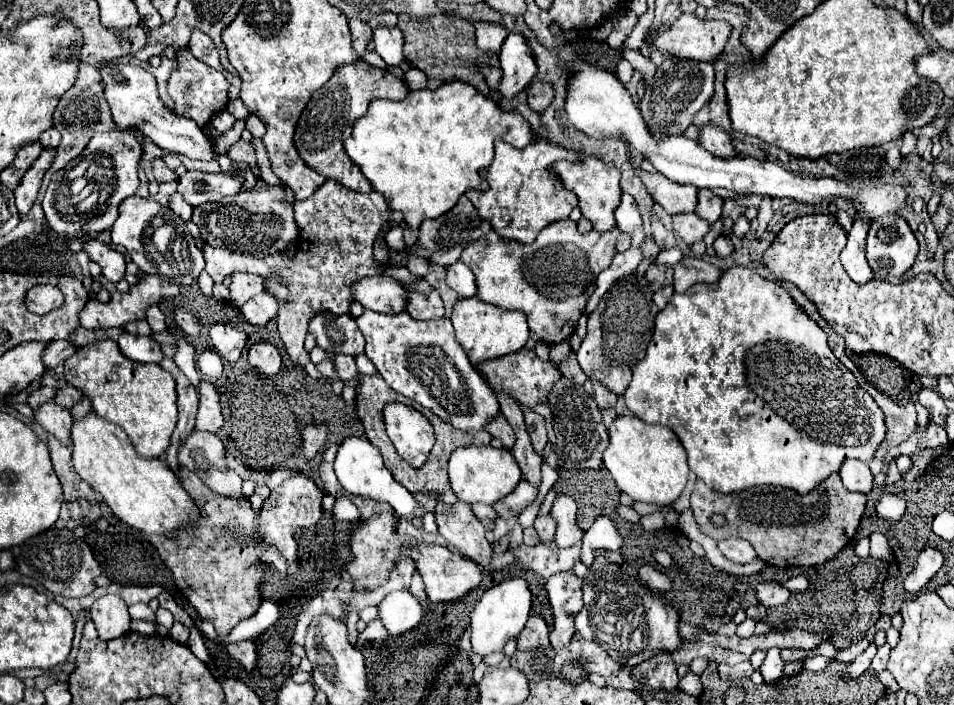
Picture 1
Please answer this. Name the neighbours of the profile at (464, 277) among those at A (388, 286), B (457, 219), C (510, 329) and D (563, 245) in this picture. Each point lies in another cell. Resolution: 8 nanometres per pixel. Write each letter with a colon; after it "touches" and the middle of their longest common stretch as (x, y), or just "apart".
A: apart
B: touches (452, 263)
C: touches (467, 297)
D: touches (472, 273)

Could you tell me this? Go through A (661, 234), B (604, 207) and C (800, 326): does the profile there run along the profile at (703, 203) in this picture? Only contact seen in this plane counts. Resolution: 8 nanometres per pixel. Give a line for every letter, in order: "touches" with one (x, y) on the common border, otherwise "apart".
A: apart
B: apart
C: apart

